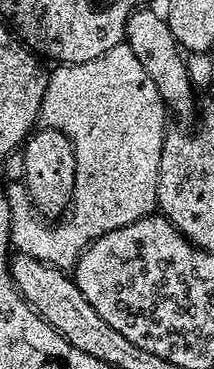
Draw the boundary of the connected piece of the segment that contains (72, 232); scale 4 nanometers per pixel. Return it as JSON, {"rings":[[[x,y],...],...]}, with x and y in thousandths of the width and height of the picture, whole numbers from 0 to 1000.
{"rings":[[[603,119],[519,130],[519,141],[444,152],[444,163],[285,173],[252,190],[266,192],[229,201],[182,331],[196,344],[294,358],[332,379],[350,412],[341,542],[313,588],[234,610],[248,615],[178,645],[126,648],[107,678],[224,721],[322,737],[360,718],[383,678],[449,645],[734,569],[734,458],[780,350],[780,301],[752,279],[743,238],[724,238],[724,217],[687,206]]]}

